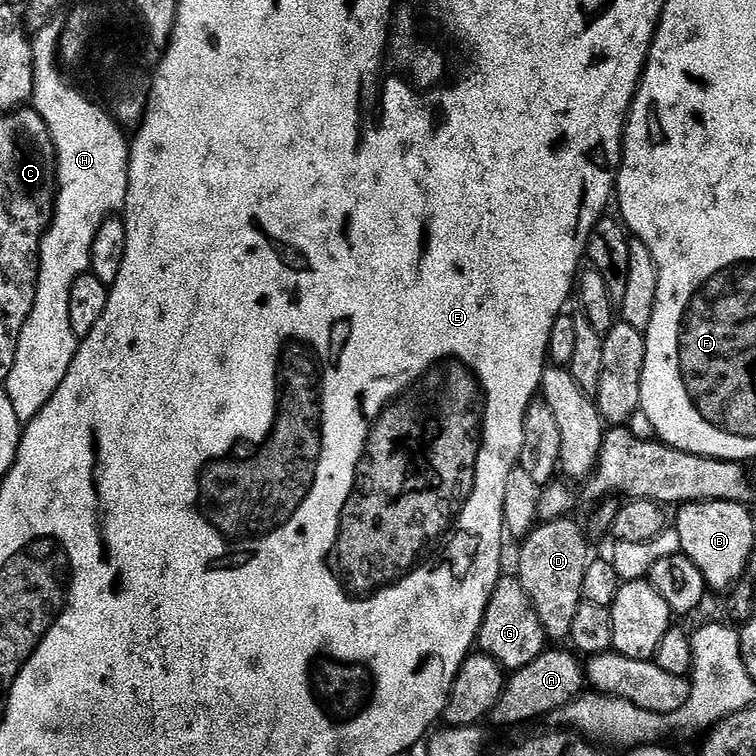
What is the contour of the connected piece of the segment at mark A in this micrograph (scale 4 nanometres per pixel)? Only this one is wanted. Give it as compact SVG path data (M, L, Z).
M556 646L546 650L530 666L515 669L507 677L498 702L494 702L490 719L504 728L512 728L515 724L528 724L539 716L559 713L571 700L578 699L586 688L586 668L581 657L575 651L563 652L563 647Z

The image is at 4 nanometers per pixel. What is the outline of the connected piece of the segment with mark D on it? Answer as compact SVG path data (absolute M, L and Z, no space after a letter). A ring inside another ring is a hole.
M561 518L537 523L532 533L524 537L519 545L518 579L526 590L549 641L564 642L572 635L574 614L578 614L584 600L586 570L590 563L588 542L590 540L583 527L580 529L572 518Z

